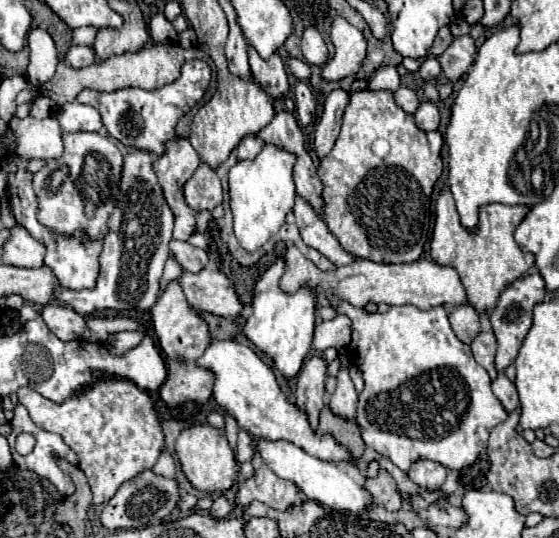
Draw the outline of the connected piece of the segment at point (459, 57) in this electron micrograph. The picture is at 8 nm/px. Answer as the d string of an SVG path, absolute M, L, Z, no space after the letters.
M470 34L454 38L452 44L446 48L446 52L438 58L442 72L450 80L460 78L472 66L474 54L476 54L476 40Z

